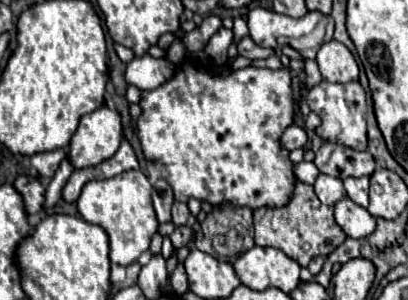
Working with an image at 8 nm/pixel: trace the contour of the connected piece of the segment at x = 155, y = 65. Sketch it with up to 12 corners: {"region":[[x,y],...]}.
{"region":[[152,55],[126,65],[126,83],[158,89],[174,77],[174,65]]}

